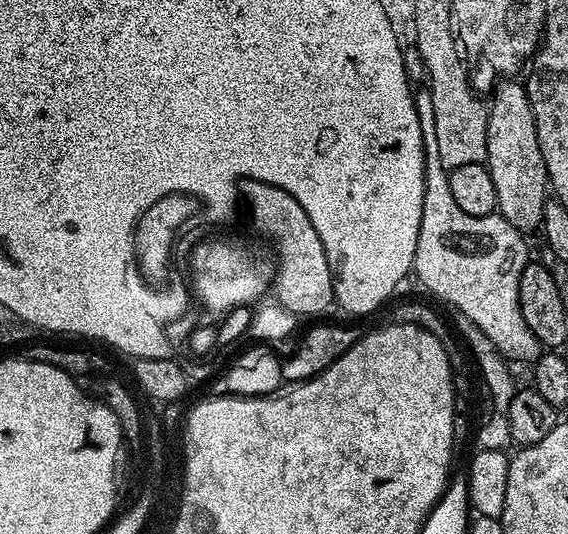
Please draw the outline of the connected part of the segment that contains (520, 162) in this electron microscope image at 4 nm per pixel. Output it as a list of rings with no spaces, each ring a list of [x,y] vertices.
[[[525,84],[502,87],[501,96],[497,98],[498,104],[486,118],[488,151],[484,162],[496,187],[497,212],[514,229],[537,230],[542,224],[542,209],[548,200],[548,178]]]

